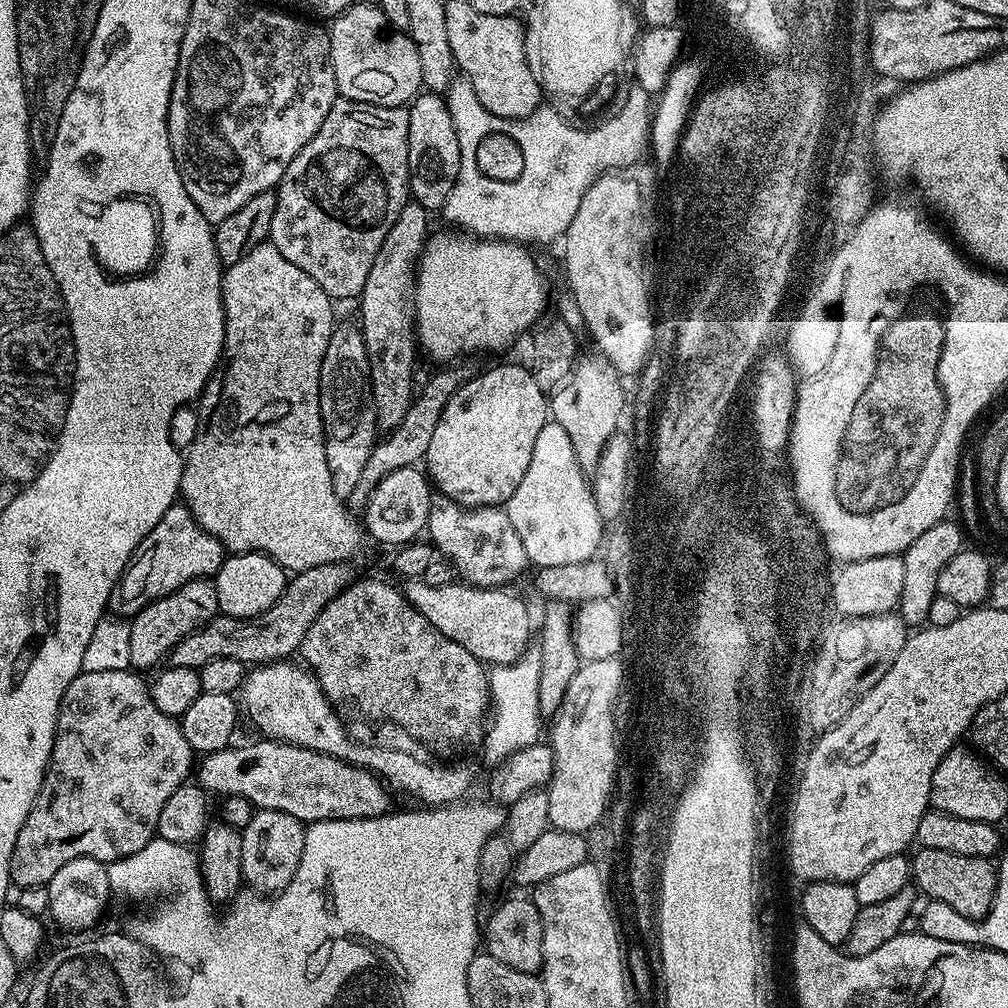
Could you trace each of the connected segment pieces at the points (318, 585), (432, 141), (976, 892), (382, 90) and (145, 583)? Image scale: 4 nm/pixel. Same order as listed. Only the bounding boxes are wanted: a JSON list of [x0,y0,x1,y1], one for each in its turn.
[[170,568,354,670],[409,91,460,210],[916,848,999,919],[328,3,423,107],[114,502,226,618]]

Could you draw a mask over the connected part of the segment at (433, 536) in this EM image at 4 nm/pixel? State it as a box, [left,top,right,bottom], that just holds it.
[426,499,530,589]

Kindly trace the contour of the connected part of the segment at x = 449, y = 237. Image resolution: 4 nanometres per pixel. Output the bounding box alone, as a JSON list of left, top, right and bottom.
[414,232,548,360]

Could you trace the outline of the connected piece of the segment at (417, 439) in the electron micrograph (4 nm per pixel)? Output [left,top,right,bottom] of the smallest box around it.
[359,372,462,494]

